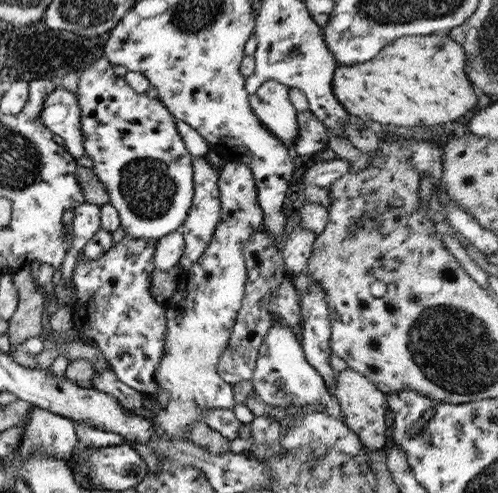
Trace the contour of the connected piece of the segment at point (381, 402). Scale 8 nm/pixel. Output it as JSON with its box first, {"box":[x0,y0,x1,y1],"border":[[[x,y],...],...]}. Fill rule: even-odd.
{"box":[332,368,387,450],"border":[[[345,368],[336,375],[332,394],[337,398],[337,404],[343,414],[343,424],[357,436],[364,446],[370,450],[384,448],[385,440],[385,412],[387,400],[385,393],[377,390],[365,376],[355,372],[353,368]]]}

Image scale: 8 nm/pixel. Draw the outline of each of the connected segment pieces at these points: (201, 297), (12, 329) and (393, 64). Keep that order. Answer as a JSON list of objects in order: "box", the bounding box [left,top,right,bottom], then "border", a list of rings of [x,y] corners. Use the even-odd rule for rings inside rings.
[{"box":[149,160,263,439],"border":[[[225,160],[223,168],[219,172],[219,178],[217,178],[217,190],[219,191],[221,220],[213,230],[213,236],[207,244],[207,248],[201,252],[201,257],[195,260],[195,264],[189,270],[181,273],[179,287],[169,297],[169,300],[161,304],[164,307],[166,318],[165,346],[163,356],[159,358],[159,364],[153,372],[156,383],[159,385],[157,394],[151,396],[157,412],[155,412],[155,416],[151,416],[149,419],[153,421],[155,429],[161,435],[167,435],[167,439],[187,439],[185,431],[187,431],[189,423],[201,423],[203,409],[209,409],[209,407],[233,409],[235,407],[233,389],[229,383],[221,380],[215,365],[217,365],[219,355],[227,344],[231,327],[245,296],[247,269],[245,269],[242,252],[243,243],[253,235],[253,231],[262,227],[263,211],[261,211],[256,197],[256,186],[252,172],[244,164]]]},{"box":[6,267,43,356],"border":[[[22,267],[10,274],[10,280],[16,288],[18,297],[15,311],[6,321],[9,356],[13,356],[13,352],[20,348],[23,340],[37,338],[43,334],[43,324],[41,324],[43,293],[35,284],[33,270],[33,267]]]},{"box":[331,35,481,126],"border":[[[447,35],[403,36],[387,44],[375,58],[362,64],[336,66],[331,91],[337,102],[350,115],[374,125],[385,126],[433,126],[463,117],[475,108],[475,100],[481,98],[469,84],[465,70],[465,53]]]}]

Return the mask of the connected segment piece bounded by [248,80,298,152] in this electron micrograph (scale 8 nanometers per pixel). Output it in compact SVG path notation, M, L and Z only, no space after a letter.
M269 80L248 95L249 108L261 126L273 134L280 144L291 152L297 139L296 110L289 102L289 87Z

